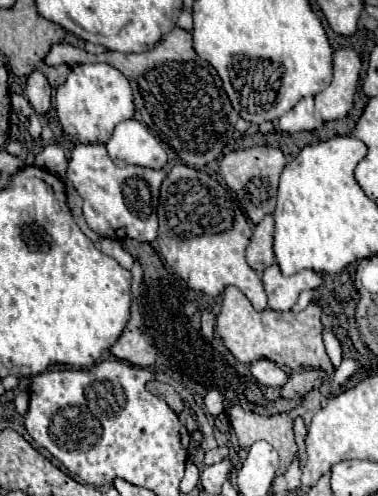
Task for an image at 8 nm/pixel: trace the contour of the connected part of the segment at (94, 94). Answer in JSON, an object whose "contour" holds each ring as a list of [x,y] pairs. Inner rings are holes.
{"contour":[[[107,63],[73,65],[67,81],[55,91],[55,111],[63,131],[81,143],[107,143],[113,127],[135,113],[131,85],[121,71]]]}

